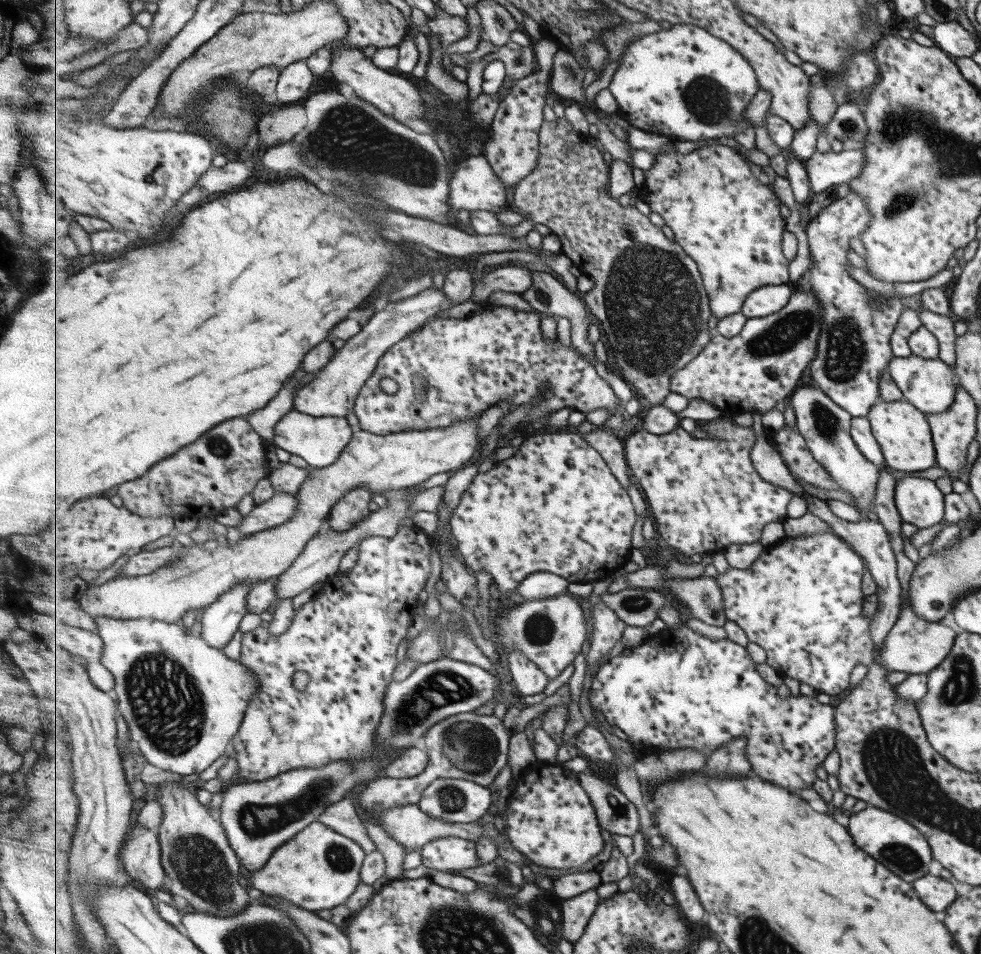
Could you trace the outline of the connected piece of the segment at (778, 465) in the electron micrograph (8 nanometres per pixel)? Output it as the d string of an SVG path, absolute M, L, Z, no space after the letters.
M753 413L753 417L759 439L753 445L751 458L757 472L765 481L780 488L793 490L795 494L804 497L807 493L795 480L779 450L765 439L766 429L761 424L762 413Z

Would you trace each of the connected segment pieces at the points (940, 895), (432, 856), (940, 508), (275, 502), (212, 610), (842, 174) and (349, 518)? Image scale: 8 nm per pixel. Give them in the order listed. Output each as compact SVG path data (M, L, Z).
M925 875L910 883L917 897L933 912L945 910L957 898L951 883L939 876Z
M441 837L420 849L425 867L443 872L479 866L479 844L459 837Z
M905 476L894 486L894 504L898 516L917 529L939 523L944 516L944 495L927 478Z
M279 492L269 500L256 505L250 513L241 520L238 530L245 536L280 526L288 522L297 511L297 494Z
M238 585L204 610L200 628L203 638L211 646L221 650L233 640L243 616L247 614L247 598L254 586Z
M862 149L825 153L815 151L810 159L805 160L811 189L819 194L851 181L860 174L863 161L865 156Z
M367 486L353 488L332 508L328 520L330 530L335 533L347 533L370 518L372 512L369 510L369 504L373 495Z

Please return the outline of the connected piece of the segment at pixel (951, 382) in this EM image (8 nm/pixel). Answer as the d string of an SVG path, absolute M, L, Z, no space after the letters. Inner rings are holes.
M893 356L887 368L889 376L893 378L893 382L901 391L903 400L911 404L925 414L939 414L945 412L947 406L953 404L953 396L955 396L955 374L951 366L937 359L924 359L921 356Z

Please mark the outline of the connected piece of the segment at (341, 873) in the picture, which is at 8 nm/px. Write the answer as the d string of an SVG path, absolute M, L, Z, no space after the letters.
M317 820L279 846L262 870L250 872L250 881L264 895L289 899L308 911L331 910L357 892L367 857L358 842Z

